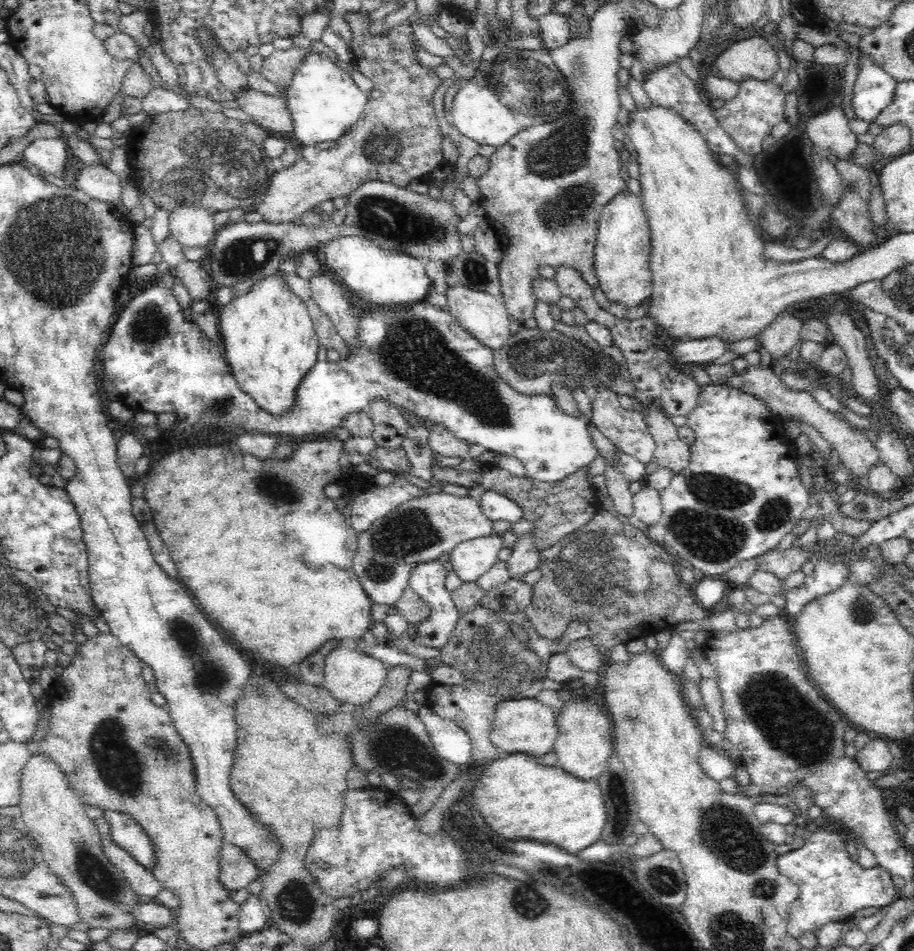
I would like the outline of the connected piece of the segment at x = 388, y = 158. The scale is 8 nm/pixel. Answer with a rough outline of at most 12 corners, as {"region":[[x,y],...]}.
{"region":[[342,16],[374,83],[333,148],[301,146],[250,211],[300,221],[365,181],[406,188],[443,167],[433,95],[406,20]]}

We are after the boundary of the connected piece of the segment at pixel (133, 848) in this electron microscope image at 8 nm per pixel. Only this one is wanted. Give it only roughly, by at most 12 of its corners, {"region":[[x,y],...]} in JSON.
{"region":[[105,810],[109,838],[151,870],[151,838],[139,823],[118,811]]}

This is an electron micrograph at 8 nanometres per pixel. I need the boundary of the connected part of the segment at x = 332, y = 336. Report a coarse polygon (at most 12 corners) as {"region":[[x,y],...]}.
{"region":[[305,302],[319,344],[335,348],[340,358],[348,345],[330,317],[316,304]]}

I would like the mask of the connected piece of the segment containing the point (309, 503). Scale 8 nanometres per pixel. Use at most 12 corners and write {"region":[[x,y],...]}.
{"region":[[344,442],[198,444],[145,500],[183,586],[288,668],[361,645]]}

